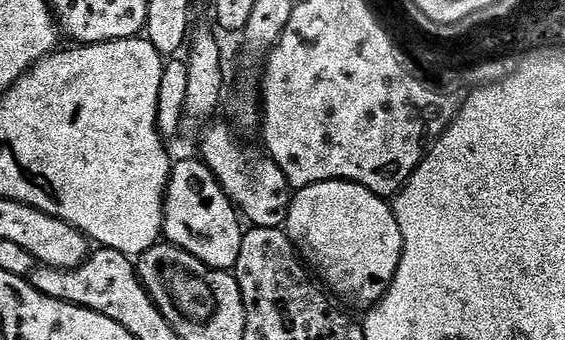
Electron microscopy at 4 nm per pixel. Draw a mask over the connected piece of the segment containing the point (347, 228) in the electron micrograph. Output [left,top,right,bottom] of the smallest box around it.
[285,181,403,311]

